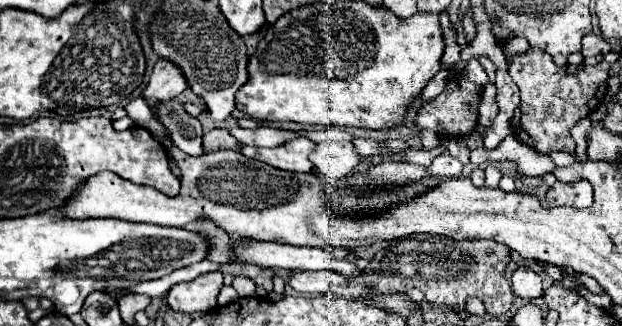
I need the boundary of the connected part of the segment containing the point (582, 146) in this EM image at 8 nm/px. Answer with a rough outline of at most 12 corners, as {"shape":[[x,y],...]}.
{"shape":[[586,117],[570,133],[576,141],[576,163],[586,163],[586,139],[592,121]]}

